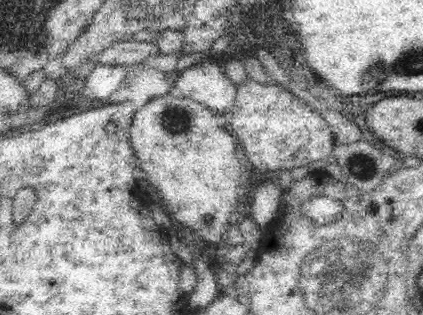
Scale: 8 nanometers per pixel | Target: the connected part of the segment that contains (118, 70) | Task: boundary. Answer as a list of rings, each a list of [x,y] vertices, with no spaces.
[[[98,65],[85,78],[84,88],[80,90],[82,98],[105,101],[122,87],[122,81],[128,74],[125,66]]]

